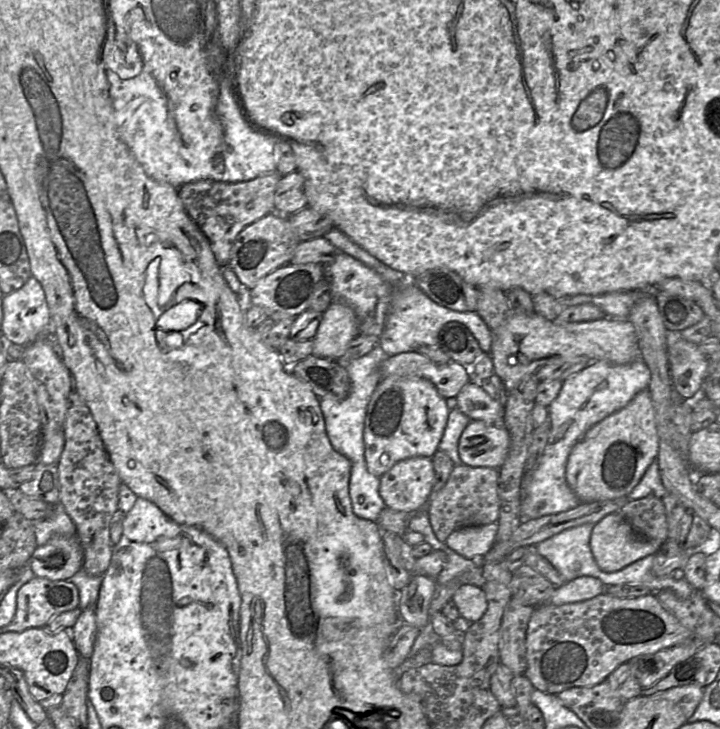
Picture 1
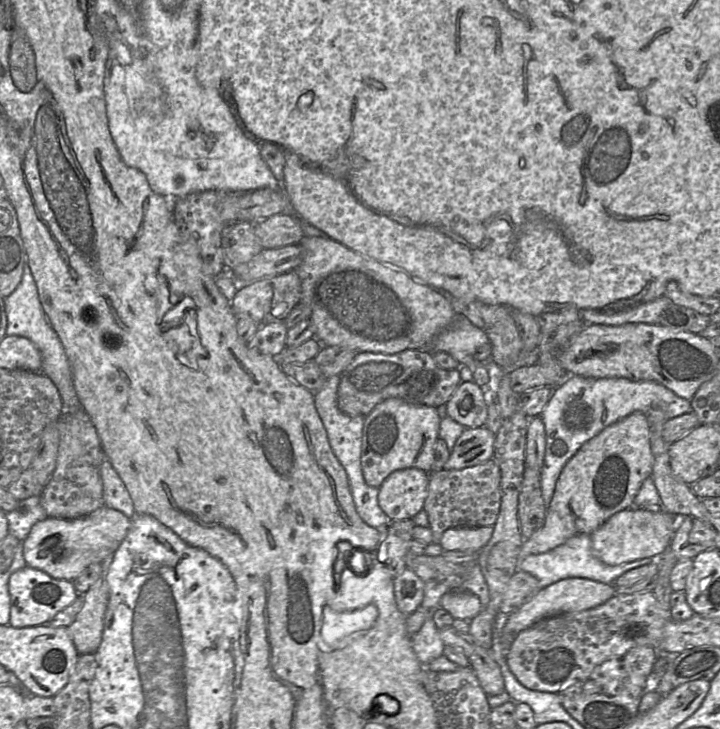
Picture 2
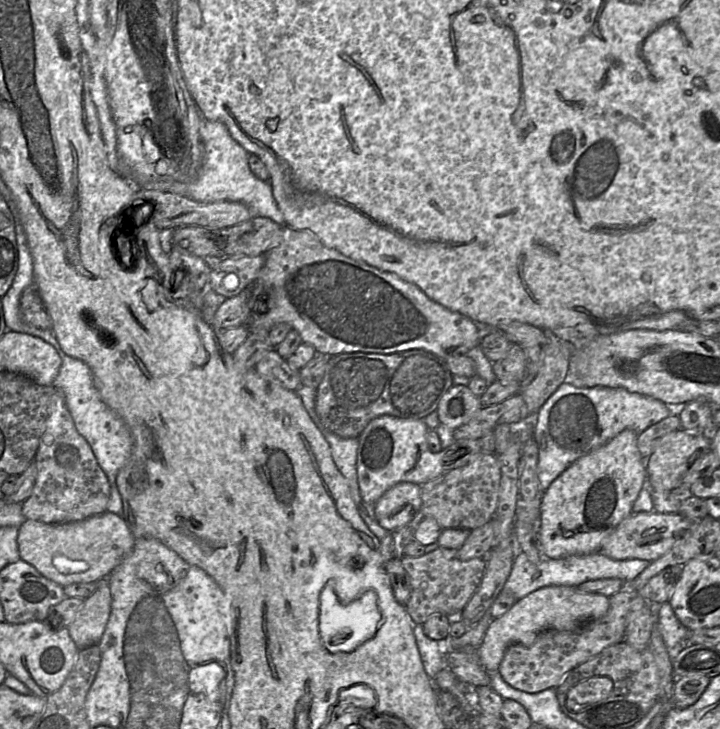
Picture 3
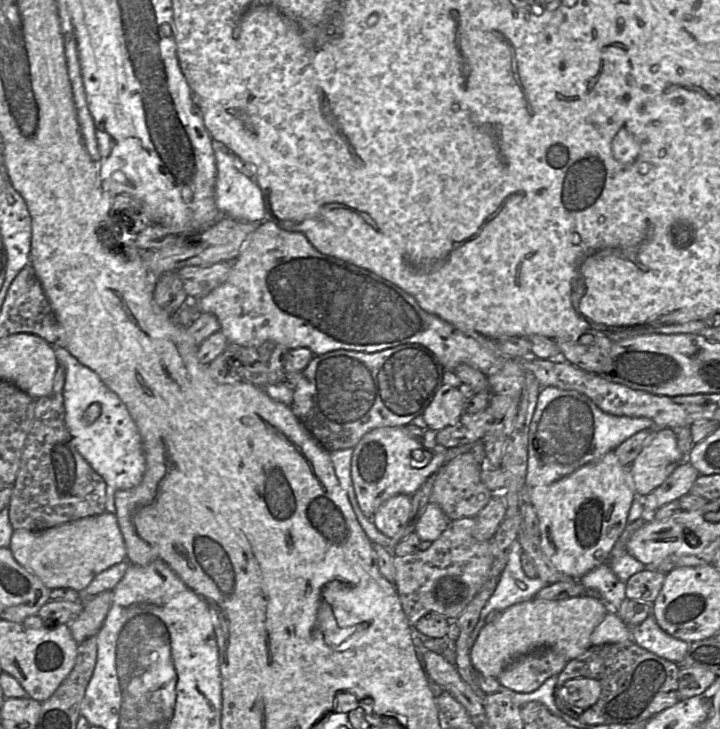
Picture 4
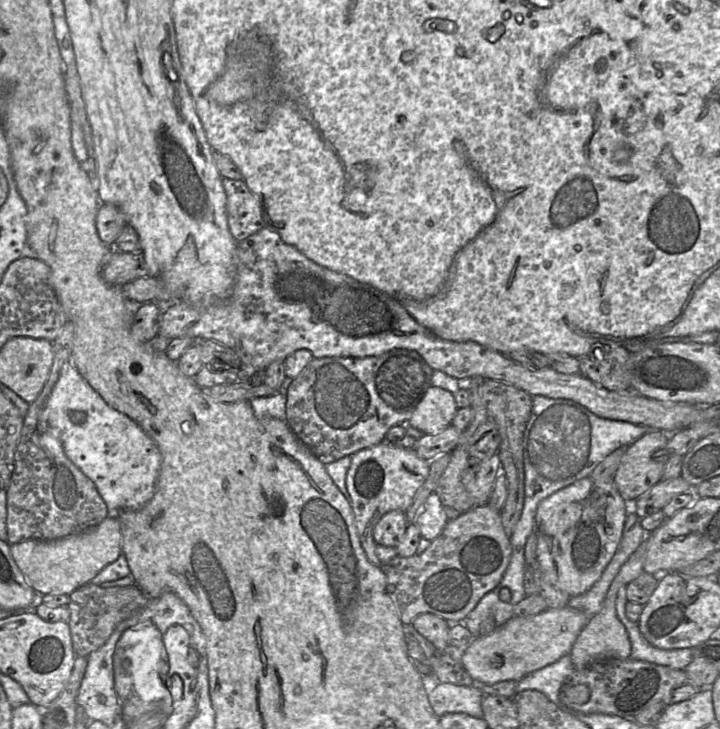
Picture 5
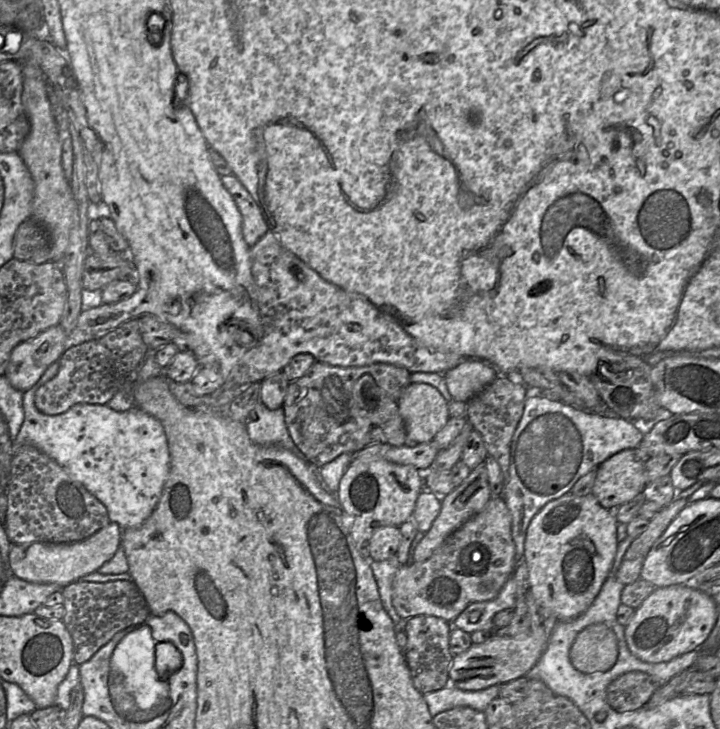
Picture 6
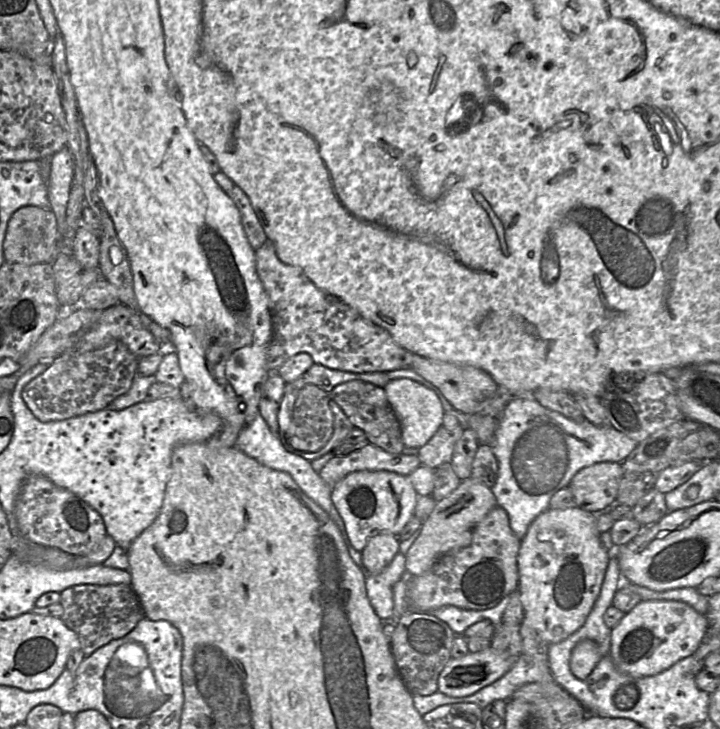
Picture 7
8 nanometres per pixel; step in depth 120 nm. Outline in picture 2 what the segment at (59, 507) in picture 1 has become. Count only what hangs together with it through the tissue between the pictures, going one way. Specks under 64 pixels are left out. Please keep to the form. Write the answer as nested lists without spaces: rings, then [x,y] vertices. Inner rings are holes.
[[[31,496],[19,501],[17,509],[6,512],[8,534],[24,541],[32,526],[48,518],[41,505],[40,496]]]

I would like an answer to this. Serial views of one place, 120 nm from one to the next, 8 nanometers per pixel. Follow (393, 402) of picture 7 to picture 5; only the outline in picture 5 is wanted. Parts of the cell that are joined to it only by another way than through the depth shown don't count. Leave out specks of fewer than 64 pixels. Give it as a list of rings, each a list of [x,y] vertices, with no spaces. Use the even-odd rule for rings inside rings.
[[[431,386],[417,404],[407,424],[424,435],[435,435],[451,425],[457,410],[453,393]]]

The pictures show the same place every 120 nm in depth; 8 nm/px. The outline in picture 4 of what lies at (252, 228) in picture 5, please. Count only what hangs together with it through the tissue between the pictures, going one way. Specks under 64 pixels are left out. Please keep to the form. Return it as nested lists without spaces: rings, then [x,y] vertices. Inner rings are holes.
[[[215,142],[215,201],[219,211],[222,215],[249,223],[269,220],[261,189],[255,180],[235,168],[233,156],[236,155]]]

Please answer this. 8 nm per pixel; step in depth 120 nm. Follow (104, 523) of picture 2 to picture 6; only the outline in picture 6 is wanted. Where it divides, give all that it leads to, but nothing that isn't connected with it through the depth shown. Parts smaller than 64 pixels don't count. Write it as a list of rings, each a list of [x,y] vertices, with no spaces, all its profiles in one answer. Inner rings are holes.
[[[114,522],[90,537],[73,543],[12,544],[8,553],[8,571],[16,577],[34,583],[54,583],[64,587],[82,576],[96,571],[110,560],[120,546],[123,529]]]

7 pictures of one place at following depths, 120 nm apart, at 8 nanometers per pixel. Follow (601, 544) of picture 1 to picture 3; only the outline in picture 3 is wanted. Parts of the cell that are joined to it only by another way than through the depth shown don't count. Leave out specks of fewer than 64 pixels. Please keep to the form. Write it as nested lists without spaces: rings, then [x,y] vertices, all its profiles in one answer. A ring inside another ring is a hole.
[[[632,512],[604,540],[599,552],[615,560],[643,559],[653,562],[671,549],[691,522],[679,513]]]

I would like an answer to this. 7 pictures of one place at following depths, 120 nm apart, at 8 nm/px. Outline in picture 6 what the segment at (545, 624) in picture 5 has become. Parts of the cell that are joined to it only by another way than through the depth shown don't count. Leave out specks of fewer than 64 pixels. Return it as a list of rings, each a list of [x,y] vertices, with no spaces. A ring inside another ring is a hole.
[[[522,633],[515,637],[494,636],[481,644],[474,644],[453,657],[449,669],[450,683],[461,690],[477,691],[502,685],[524,677],[540,660],[547,646],[546,635]]]

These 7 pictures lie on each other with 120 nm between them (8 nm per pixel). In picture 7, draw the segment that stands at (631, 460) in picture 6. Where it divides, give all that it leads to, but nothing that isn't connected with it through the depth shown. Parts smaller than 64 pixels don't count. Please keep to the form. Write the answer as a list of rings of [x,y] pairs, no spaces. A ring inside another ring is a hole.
[[[599,462],[581,469],[568,485],[575,506],[595,514],[608,510],[616,503],[622,477],[619,462]]]

